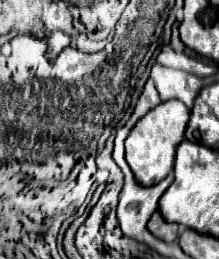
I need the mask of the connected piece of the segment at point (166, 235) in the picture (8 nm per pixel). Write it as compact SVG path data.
M159 211L153 213L153 217L149 219L149 225L147 227L149 227L149 231L155 237L159 237L161 241L167 241L167 243L173 243L177 239L177 235L179 235L179 225L163 221L163 217L161 217Z

